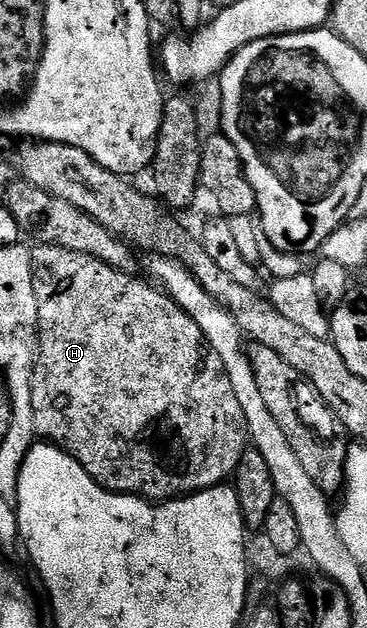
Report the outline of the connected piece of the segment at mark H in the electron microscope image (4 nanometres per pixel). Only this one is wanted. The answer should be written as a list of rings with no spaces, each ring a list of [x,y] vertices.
[[[58,246],[32,247],[34,292],[38,301],[38,326],[35,341],[35,365],[33,387],[31,388],[31,409],[34,412],[34,432],[38,439],[51,442],[61,450],[66,450],[90,476],[107,490],[119,494],[135,494],[146,500],[172,500],[210,490],[232,479],[237,473],[237,465],[247,449],[247,431],[243,408],[235,400],[231,380],[219,360],[219,356],[209,346],[209,341],[199,332],[199,324],[191,320],[187,312],[179,309],[168,294],[148,281],[140,282],[132,278],[132,273],[116,270],[95,256],[83,252],[71,252]]]

